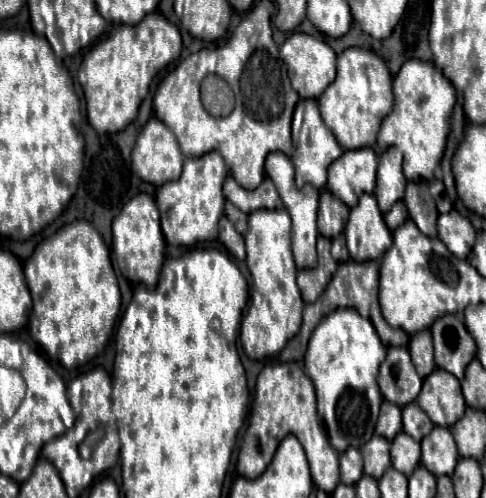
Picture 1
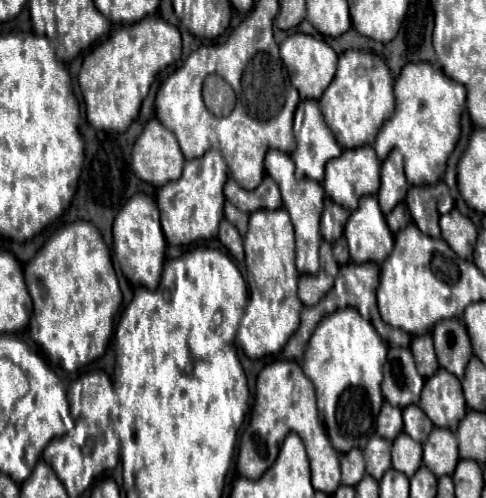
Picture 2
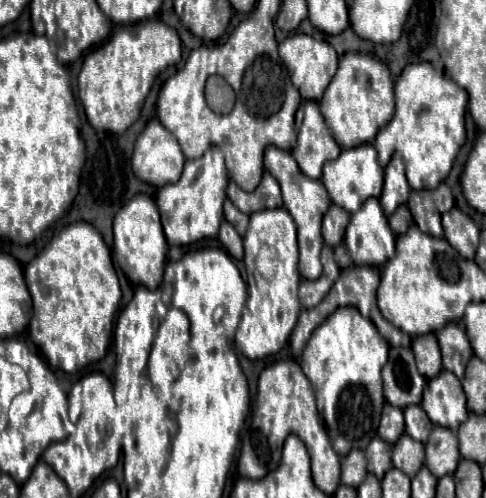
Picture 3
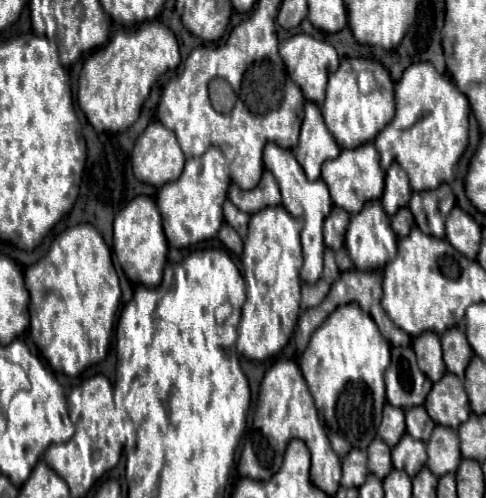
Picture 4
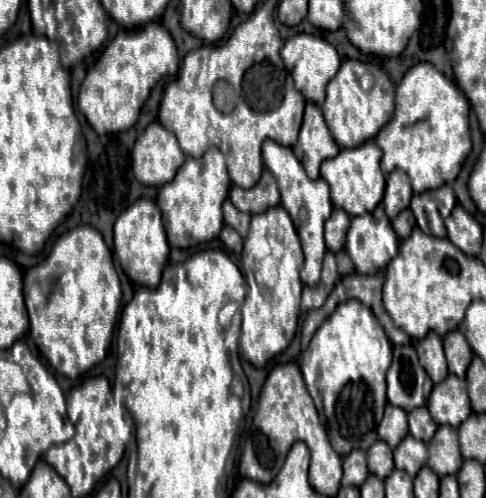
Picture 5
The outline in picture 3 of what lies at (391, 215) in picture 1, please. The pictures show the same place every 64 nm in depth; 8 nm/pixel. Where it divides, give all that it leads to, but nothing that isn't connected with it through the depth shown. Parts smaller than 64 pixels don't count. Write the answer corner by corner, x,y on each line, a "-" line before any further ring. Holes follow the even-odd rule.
402,204
400,208
396,208
396,212
388,220
390,220
390,228
394,230
394,234
400,234
400,232
406,232
408,226
412,224
412,214
408,206

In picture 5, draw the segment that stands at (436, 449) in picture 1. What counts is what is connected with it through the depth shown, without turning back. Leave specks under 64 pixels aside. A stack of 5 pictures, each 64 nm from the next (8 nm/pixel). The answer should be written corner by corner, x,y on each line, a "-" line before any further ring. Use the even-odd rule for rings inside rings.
440,426
434,438
428,444
428,468
432,468
438,476
456,474
460,464
464,462
458,446
458,436
452,426

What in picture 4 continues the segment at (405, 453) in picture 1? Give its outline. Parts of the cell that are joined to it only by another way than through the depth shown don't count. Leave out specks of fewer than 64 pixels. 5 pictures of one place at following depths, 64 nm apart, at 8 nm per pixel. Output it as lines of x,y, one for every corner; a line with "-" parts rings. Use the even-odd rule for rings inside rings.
404,434
400,442
392,448
392,464
396,470
408,472
408,476
416,476
420,468
426,464
426,446
420,440

